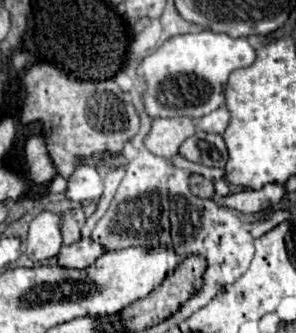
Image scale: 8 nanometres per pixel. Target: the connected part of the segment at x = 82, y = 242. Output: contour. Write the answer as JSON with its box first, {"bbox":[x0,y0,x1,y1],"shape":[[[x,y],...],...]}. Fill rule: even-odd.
{"bbox":[57,239,103,269],"shape":[[[79,239],[73,245],[63,245],[57,253],[57,265],[59,267],[71,267],[71,269],[83,269],[89,267],[99,255],[103,255],[103,247],[99,247],[93,239]]]}

